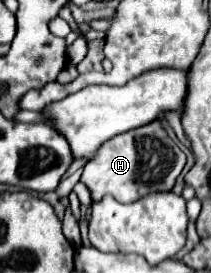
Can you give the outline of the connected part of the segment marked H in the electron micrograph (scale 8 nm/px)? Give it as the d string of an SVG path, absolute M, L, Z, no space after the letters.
M155 120L101 144L95 156L85 164L81 182L89 188L93 202L99 202L107 194L119 202L135 202L153 192L171 192L183 166L185 154Z

